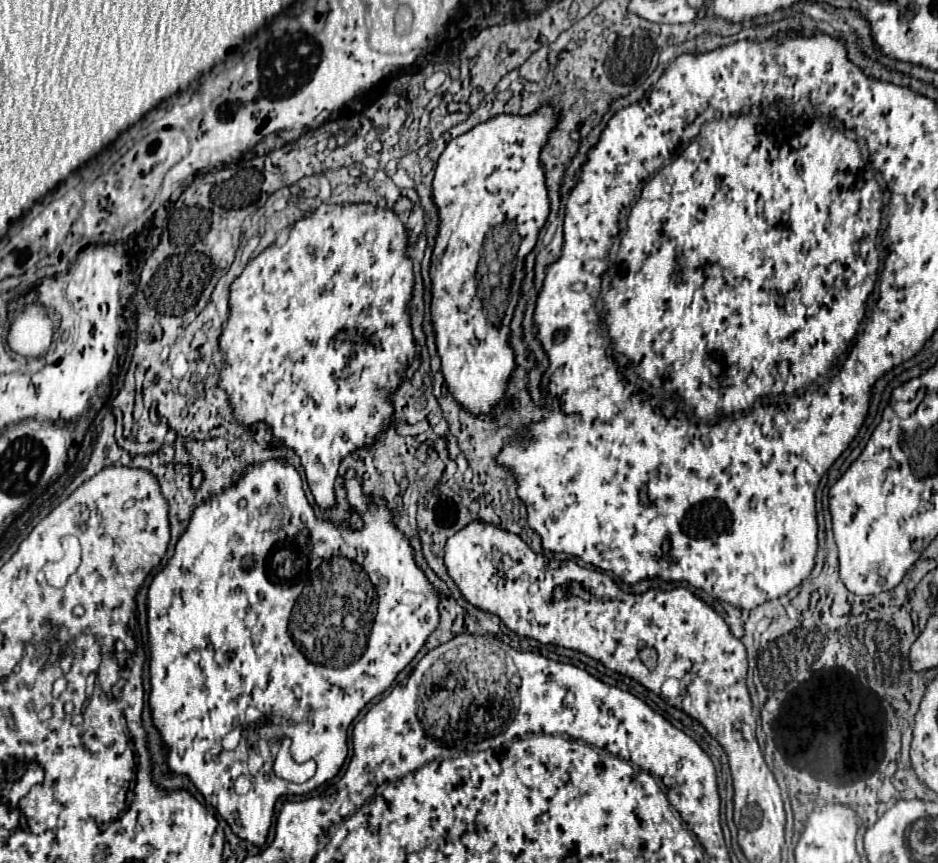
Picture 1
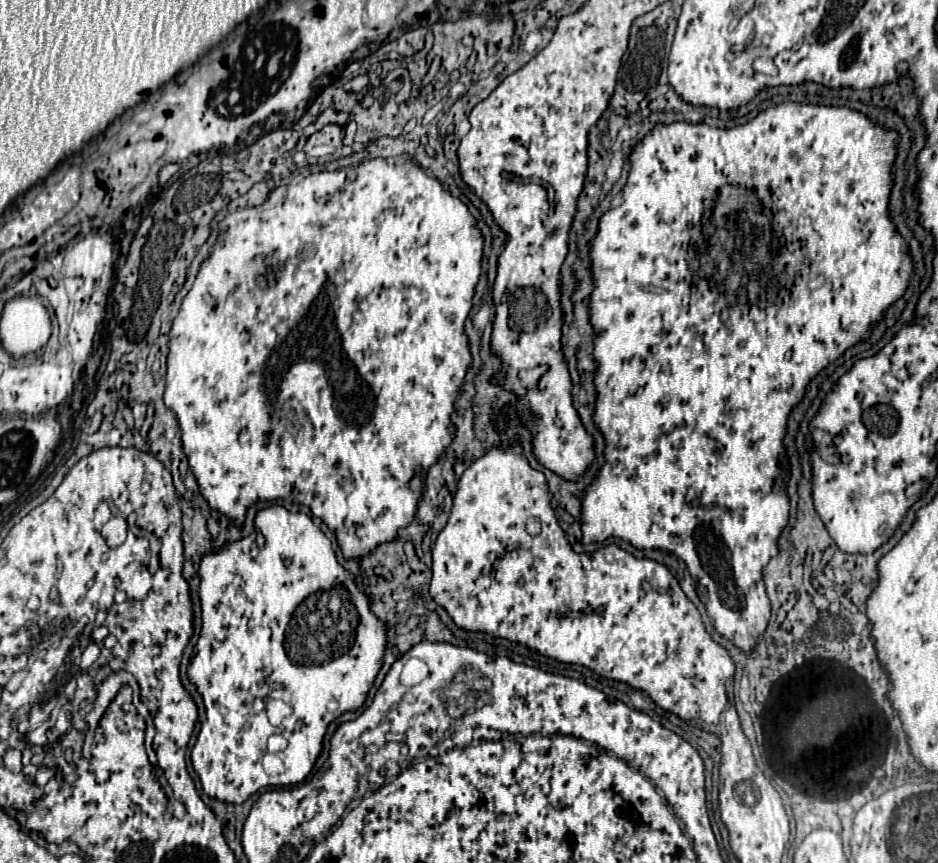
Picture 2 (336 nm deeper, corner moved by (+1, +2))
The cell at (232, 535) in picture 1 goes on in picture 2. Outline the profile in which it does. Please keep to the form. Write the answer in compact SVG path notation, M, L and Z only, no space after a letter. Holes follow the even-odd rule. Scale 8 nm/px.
M271 505L263 507L255 515L253 523L255 529L247 537L205 553L199 563L197 575L201 579L199 599L203 627L187 667L187 677L197 687L205 703L205 721L191 751L191 763L203 783L205 795L233 805L245 803L261 787L297 785L311 773L323 751L327 727L343 713L357 711L365 703L367 693L383 667L387 631L391 629L389 623L381 621L373 613L373 599L357 587L355 577L337 563L331 541L311 521L311 517L305 513L289 513L281 505ZM303 665L321 665L321 669L297 669ZM265 699L283 699L293 707L293 715L283 719L283 737L289 741L289 747L277 753L285 763L285 771L275 777L267 775L261 767L261 757L267 751L267 737L273 733L273 727L265 715Z

